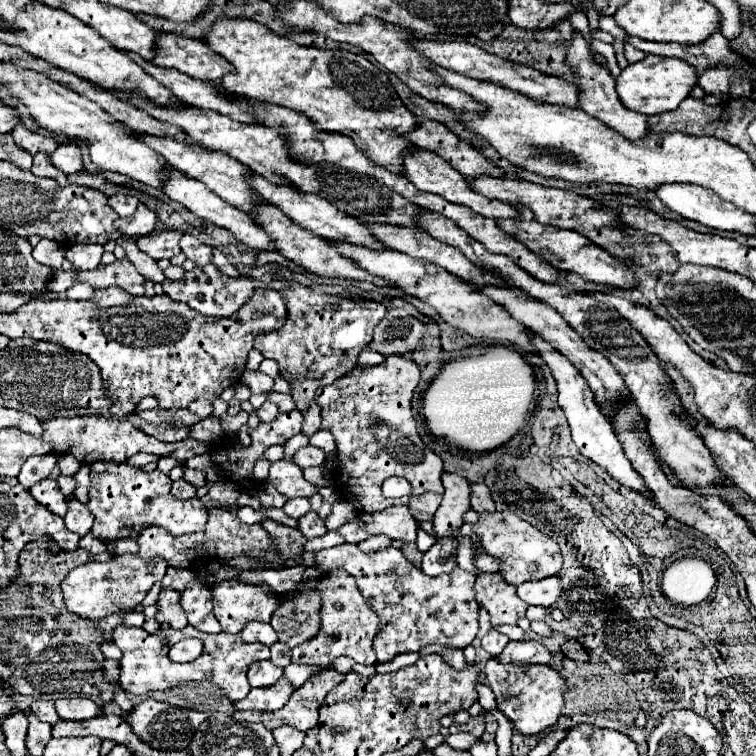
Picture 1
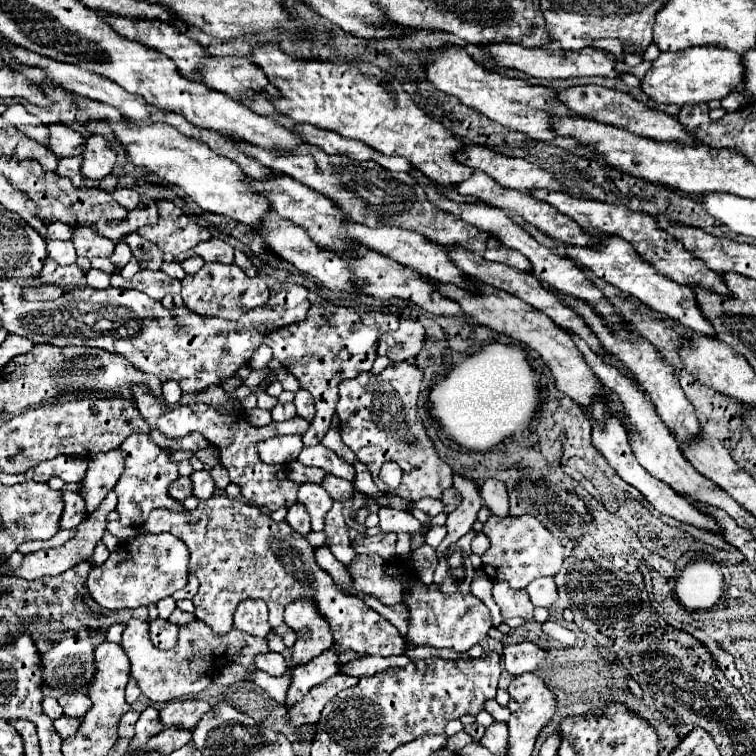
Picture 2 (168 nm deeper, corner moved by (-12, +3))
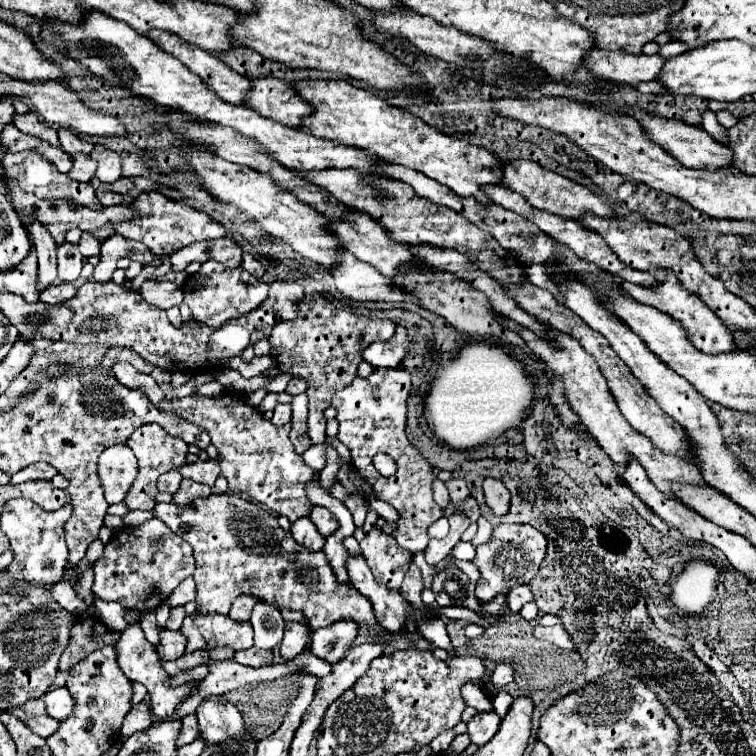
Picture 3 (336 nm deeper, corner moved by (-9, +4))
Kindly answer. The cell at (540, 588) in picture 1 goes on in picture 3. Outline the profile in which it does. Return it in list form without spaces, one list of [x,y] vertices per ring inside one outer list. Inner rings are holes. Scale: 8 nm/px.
[[[525,584],[525,586],[517,586],[517,588],[511,588],[507,594],[507,606],[511,612],[519,612],[523,604],[531,602],[533,600],[533,594],[531,594],[531,588]]]

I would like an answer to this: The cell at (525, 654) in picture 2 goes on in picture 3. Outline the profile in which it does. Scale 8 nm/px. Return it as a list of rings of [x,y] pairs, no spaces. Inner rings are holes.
[[[499,664],[493,670],[489,682],[483,686],[483,692],[487,694],[487,698],[493,698],[499,688],[503,688],[505,684],[511,684],[511,682],[513,682],[513,668],[509,664]]]

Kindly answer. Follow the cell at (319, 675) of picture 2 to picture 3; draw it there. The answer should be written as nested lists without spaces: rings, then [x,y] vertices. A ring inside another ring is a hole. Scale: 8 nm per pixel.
[[[339,620],[327,628],[319,628],[311,636],[311,652],[329,664],[335,664],[345,656],[359,634],[359,626],[353,620]]]

